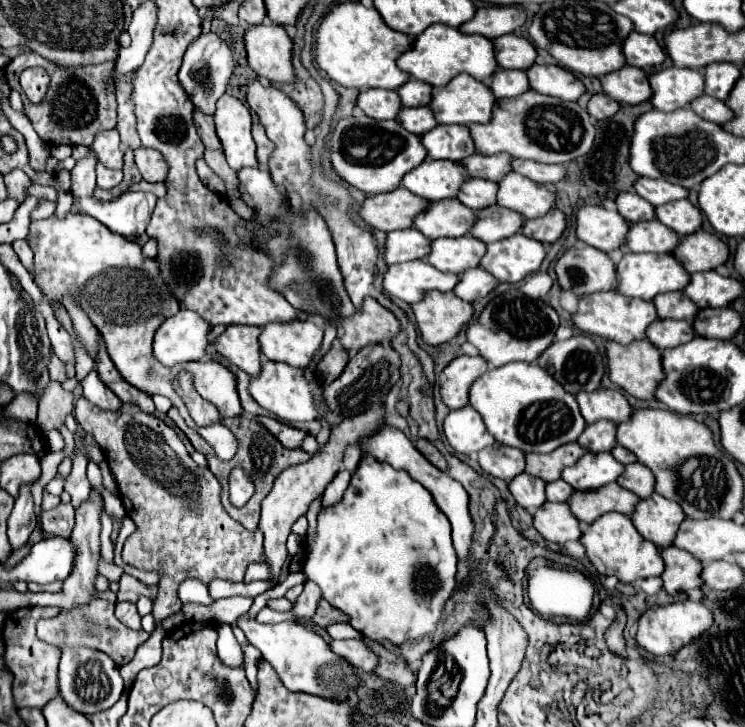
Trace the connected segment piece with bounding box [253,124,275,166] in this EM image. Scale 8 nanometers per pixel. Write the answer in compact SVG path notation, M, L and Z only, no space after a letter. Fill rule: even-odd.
M253 124L253 140L257 144L257 160L259 160L259 166L265 166L269 162L269 158L271 158L271 152L275 150L275 144L265 136L261 124Z

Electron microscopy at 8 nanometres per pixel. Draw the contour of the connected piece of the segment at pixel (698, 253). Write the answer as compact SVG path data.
M697 230L681 238L677 248L673 250L673 256L691 274L691 272L713 270L719 264L725 264L725 260L729 258L729 248L715 234Z

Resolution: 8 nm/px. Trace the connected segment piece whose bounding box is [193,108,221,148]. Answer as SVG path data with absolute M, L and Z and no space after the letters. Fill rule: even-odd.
M199 108L193 110L193 124L197 128L199 138L203 140L205 148L221 148L219 138L215 136L215 124L213 124L213 116L203 114Z

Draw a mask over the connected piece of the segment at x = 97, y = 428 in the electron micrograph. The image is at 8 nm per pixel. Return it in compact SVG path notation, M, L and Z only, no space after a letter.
M81 396L75 402L75 418L101 446L119 486L127 516L137 526L135 534L131 534L123 546L123 560L131 566L159 570L163 574L159 596L153 602L151 612L155 618L155 632L137 648L135 658L121 666L121 676L129 688L139 670L151 668L161 660L161 642L167 636L161 622L181 610L177 584L185 578L199 578L205 584L213 578L241 582L249 562L263 562L263 534L259 530L245 530L225 512L219 500L221 486L215 474L191 460L185 444L173 428L153 414L143 412L137 404L125 402L119 410L111 412L99 410Z

